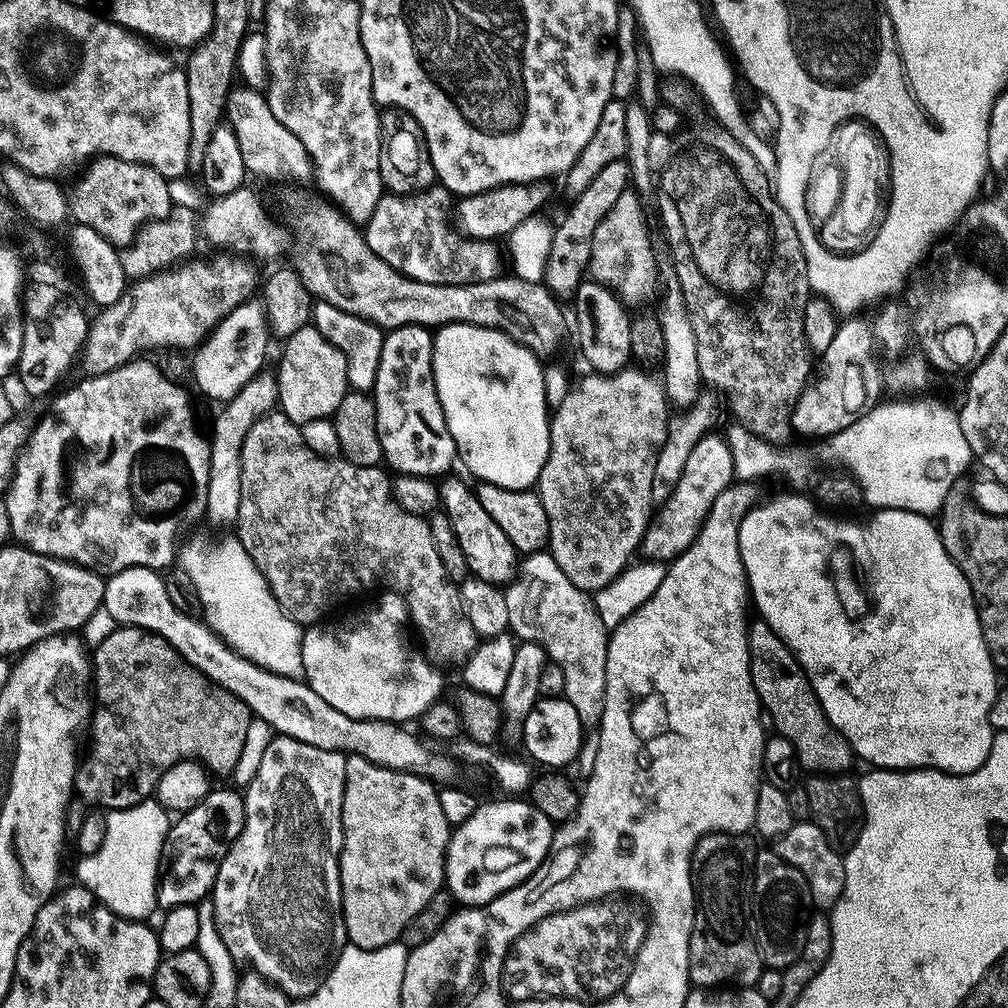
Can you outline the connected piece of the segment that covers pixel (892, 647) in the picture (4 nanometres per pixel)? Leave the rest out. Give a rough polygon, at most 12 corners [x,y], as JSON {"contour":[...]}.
{"contour":[[749,510],[759,619],[876,770],[961,776],[998,669],[929,517]]}

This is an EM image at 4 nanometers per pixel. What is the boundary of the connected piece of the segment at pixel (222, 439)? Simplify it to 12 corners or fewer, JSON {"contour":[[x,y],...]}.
{"contour":[[262,370],[210,431],[208,511],[231,525],[242,494],[242,442],[277,407]]}

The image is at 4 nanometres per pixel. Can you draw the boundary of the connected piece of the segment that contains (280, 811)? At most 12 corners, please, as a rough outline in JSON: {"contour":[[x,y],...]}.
{"contour":[[273,735],[210,899],[289,998],[348,943],[346,756]]}

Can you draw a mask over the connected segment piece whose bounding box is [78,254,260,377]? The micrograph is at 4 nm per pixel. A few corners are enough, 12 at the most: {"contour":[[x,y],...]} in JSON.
{"contour":[[232,254],[125,287],[89,323],[85,377],[195,349],[259,283]]}

